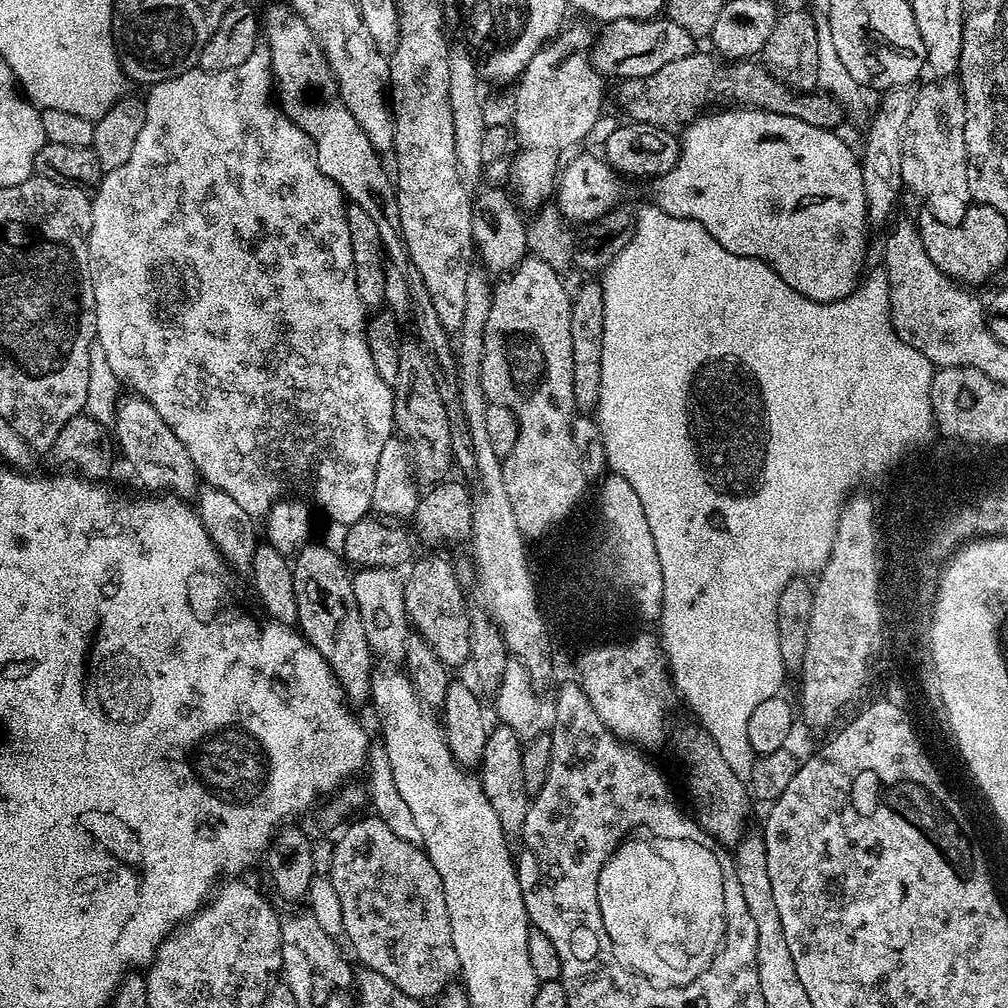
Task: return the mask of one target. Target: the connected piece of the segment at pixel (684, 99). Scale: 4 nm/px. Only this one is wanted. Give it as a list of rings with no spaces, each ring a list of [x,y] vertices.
[[[695,50],[688,57],[662,66],[646,77],[625,79],[616,92],[616,100],[629,121],[653,126],[687,125],[695,121],[709,106],[741,106],[764,109],[768,113],[798,118],[807,125],[835,129],[842,118],[841,105],[823,92],[795,90],[769,74],[768,69],[754,60],[722,61]]]

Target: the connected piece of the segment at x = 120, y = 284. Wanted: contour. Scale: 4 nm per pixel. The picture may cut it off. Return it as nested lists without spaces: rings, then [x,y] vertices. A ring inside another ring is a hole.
[[[258,46],[239,66],[234,70],[218,70],[217,72],[202,72],[193,70],[184,72],[180,76],[170,78],[166,82],[158,82],[147,89],[148,96],[143,97],[144,109],[146,110],[146,122],[142,122],[142,130],[138,139],[134,142],[134,151],[130,158],[118,166],[118,170],[110,170],[101,175],[100,183],[94,189],[92,201],[92,229],[88,235],[88,254],[92,263],[92,289],[94,290],[94,302],[96,303],[96,338],[95,343],[102,346],[106,354],[106,362],[110,362],[110,370],[114,370],[116,379],[121,385],[128,384],[135,395],[145,399],[158,410],[159,417],[174,432],[178,441],[182,442],[199,475],[209,488],[226,490],[246,514],[254,518],[267,517],[269,510],[277,500],[285,494],[292,494],[296,487],[308,488],[312,495],[311,503],[321,508],[330,519],[341,526],[352,525],[367,517],[371,509],[371,490],[374,489],[374,474],[378,465],[378,458],[382,454],[382,446],[393,439],[394,425],[392,422],[392,397],[393,389],[374,370],[374,358],[370,358],[368,343],[364,337],[366,327],[366,309],[362,298],[358,298],[358,286],[354,282],[354,254],[350,254],[350,230],[348,229],[348,217],[346,215],[346,197],[338,185],[316,165],[316,148],[312,145],[312,139],[291,120],[285,112],[280,109],[279,103],[274,99],[274,81],[272,79],[272,63],[267,47]],[[300,424],[309,424],[312,429],[308,432],[308,440],[312,444],[300,444]]]

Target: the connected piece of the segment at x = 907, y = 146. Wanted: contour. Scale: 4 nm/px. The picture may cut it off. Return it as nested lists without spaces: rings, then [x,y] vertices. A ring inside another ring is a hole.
[[[940,78],[917,91],[901,136],[901,182],[924,203],[938,222],[958,226],[966,218],[972,195],[968,189],[968,155],[964,123],[966,106],[959,79]]]

